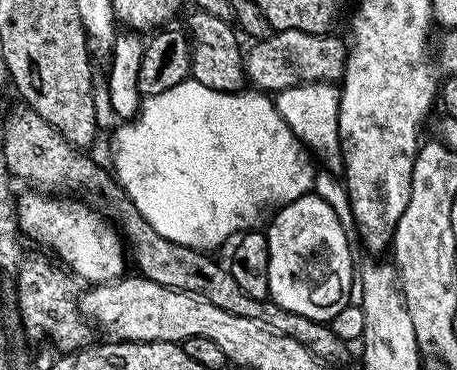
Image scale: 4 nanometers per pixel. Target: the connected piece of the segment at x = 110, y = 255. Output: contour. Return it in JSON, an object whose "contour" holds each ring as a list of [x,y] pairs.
{"contour":[[[37,191],[25,192],[29,193],[17,197],[17,223],[20,232],[26,238],[36,234],[45,238],[48,245],[66,261],[64,264],[82,282],[116,281],[126,272],[127,249],[123,244],[122,234],[92,205],[88,203],[76,205],[73,202],[76,200],[62,199],[57,195],[42,195]]]}

